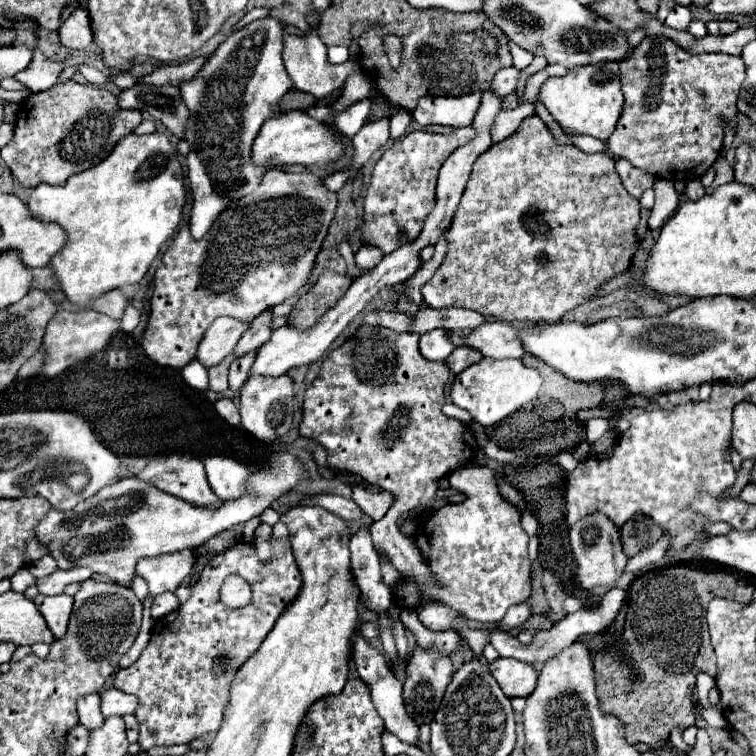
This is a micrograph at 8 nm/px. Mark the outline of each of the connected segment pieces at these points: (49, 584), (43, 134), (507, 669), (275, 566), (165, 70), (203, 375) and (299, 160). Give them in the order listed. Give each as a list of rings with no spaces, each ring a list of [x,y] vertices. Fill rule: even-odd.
[[[71,568],[71,570],[57,570],[49,576],[43,576],[37,580],[37,588],[41,594],[53,596],[53,594],[61,594],[63,588],[67,584],[73,582],[83,582],[87,578],[91,578],[95,572],[91,568]]]
[[[73,80],[61,82],[45,92],[31,94],[19,106],[15,136],[5,148],[1,148],[1,158],[13,176],[27,188],[35,188],[39,182],[55,186],[65,184],[69,176],[99,164],[99,152],[103,152],[105,158],[123,136],[141,124],[141,120],[141,112],[117,108],[117,96],[101,88],[77,84]],[[99,134],[103,142],[91,150],[91,140]]]
[[[497,658],[495,662],[491,662],[489,672],[509,698],[527,698],[537,684],[535,668],[531,664],[521,664],[513,658]]]
[[[273,540],[277,548],[277,556],[269,564],[261,564],[253,546],[237,544],[229,548],[225,554],[215,556],[201,572],[199,582],[191,586],[191,598],[179,606],[175,612],[167,614],[163,620],[155,620],[151,628],[151,638],[143,654],[129,668],[121,668],[115,672],[115,688],[127,694],[135,694],[139,698],[139,706],[135,710],[135,718],[139,722],[139,744],[143,750],[153,746],[173,746],[173,744],[189,744],[195,738],[205,738],[211,732],[217,732],[221,726],[223,710],[229,702],[229,686],[235,672],[241,664],[255,654],[265,636],[273,630],[277,618],[289,608],[289,604],[297,598],[303,582],[297,562],[287,546],[287,542]],[[229,574],[237,574],[245,578],[251,586],[251,602],[243,608],[229,608],[219,600],[219,590],[223,580]]]
[[[199,56],[195,60],[189,60],[185,64],[169,64],[169,66],[159,66],[157,70],[145,74],[139,78],[139,84],[153,84],[153,86],[163,86],[163,84],[173,84],[179,86],[181,80],[193,78],[195,72],[201,70],[201,64],[205,64],[207,56]]]
[[[193,360],[181,369],[183,380],[195,390],[205,390],[207,388],[207,370],[201,366],[199,360]]]
[[[291,110],[285,114],[277,114],[261,126],[251,150],[251,160],[255,166],[277,166],[277,164],[303,164],[303,166],[325,166],[329,162],[337,162],[343,154],[341,134],[329,130],[323,122],[309,118],[305,112]]]

